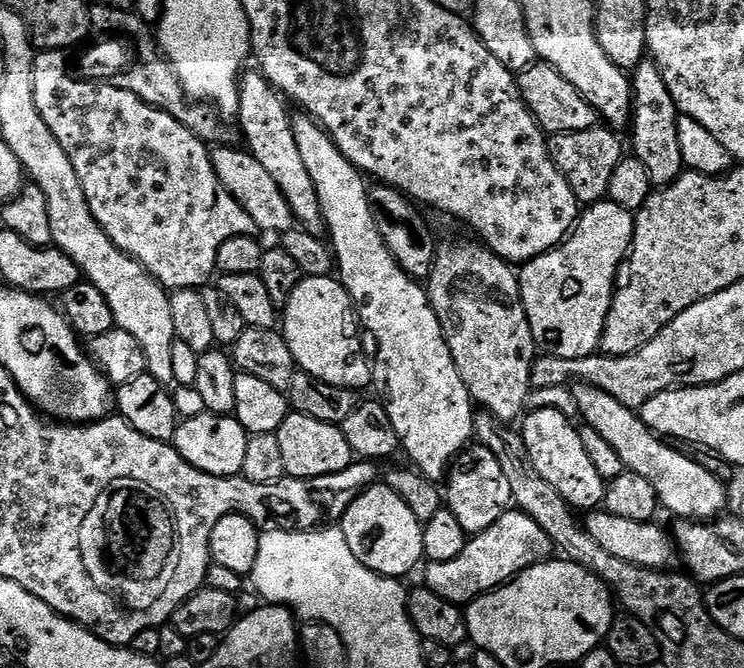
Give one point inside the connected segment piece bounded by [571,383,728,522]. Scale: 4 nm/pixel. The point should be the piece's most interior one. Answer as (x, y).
(685, 487)

